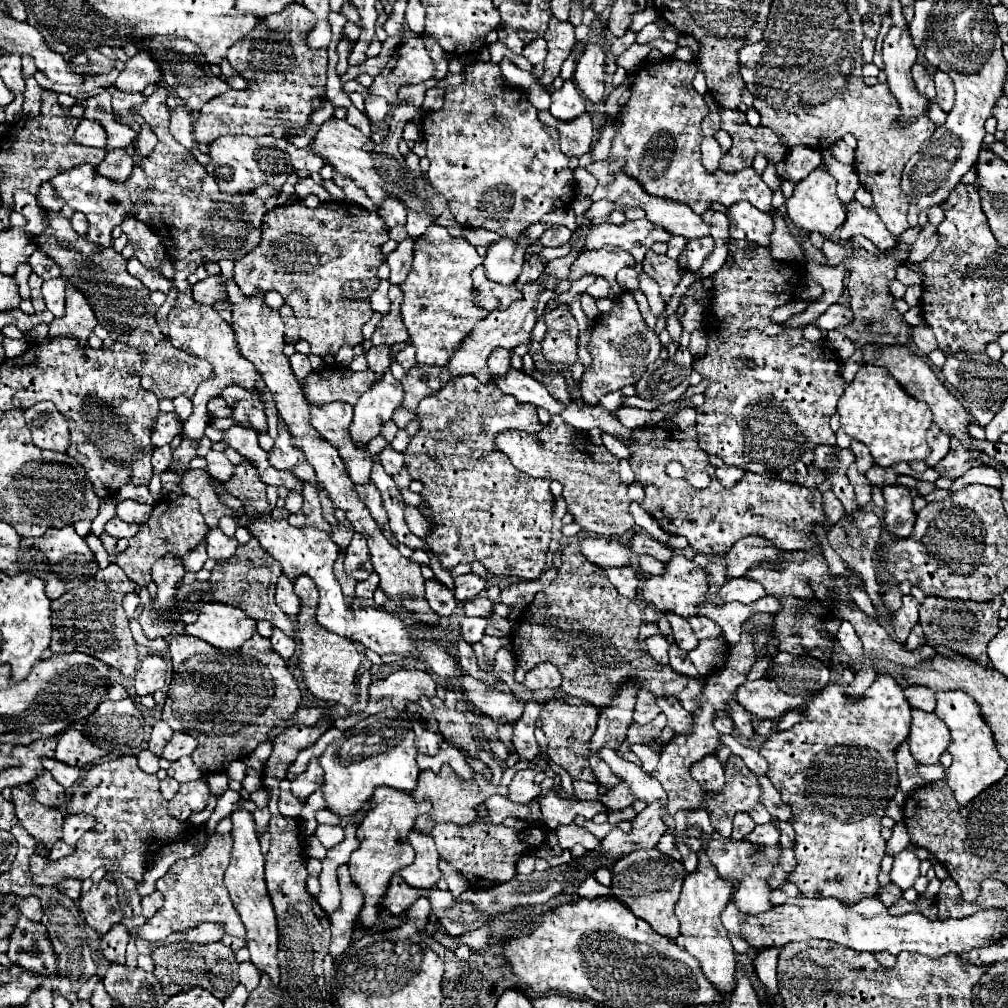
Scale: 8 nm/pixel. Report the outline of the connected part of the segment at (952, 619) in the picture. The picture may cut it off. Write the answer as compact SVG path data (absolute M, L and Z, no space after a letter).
M926 596L920 606L920 626L924 628L926 642L930 646L942 644L952 648L958 654L964 654L976 660L980 666L988 666L986 646L1000 632L998 628L998 610L1002 606L1002 596L994 596L990 602L962 602L962 600L946 600Z

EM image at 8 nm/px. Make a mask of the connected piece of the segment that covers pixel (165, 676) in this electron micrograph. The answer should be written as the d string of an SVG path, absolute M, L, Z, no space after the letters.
M150 654L142 660L136 678L134 678L134 686L136 686L136 694L138 696L146 696L146 694L154 694L158 690L166 690L166 686L170 684L172 672L166 664L166 660L160 654Z

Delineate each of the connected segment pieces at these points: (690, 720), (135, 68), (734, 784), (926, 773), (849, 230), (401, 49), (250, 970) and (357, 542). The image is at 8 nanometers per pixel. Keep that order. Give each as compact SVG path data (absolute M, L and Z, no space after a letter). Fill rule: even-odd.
M674 696L656 698L656 704L658 704L660 710L666 714L668 726L670 726L676 734L682 734L682 728L686 728L686 734L690 734L692 724L694 724L694 716L688 712L688 710L684 710L682 704L680 704Z
M138 52L134 58L126 62L126 68L120 72L114 86L122 92L142 92L148 84L160 80L162 80L162 72L158 64L150 58L148 52Z
M730 756L726 764L726 784L724 792L718 796L708 796L708 812L718 834L724 838L730 836L732 818L736 812L750 812L756 808L756 802L762 800L762 786L758 784L756 774L744 764L740 756Z
M939 764L935 765L918 765L918 772L926 782L935 782L939 779Z
M852 202L846 206L848 216L846 222L840 228L842 238L852 238L852 236L866 236L872 240L880 250L892 250L896 244L896 238L886 230L884 222L878 218L874 208L862 208L858 202Z
M422 36L406 38L392 54L386 68L374 78L370 94L384 96L390 104L396 102L396 92L404 84L420 84L434 76L434 62L430 60Z
M240 962L238 978L240 978L240 984L242 984L242 986L246 986L246 990L248 990L248 992L252 992L252 990L258 986L260 972L258 972L258 968L256 968L252 962Z
M354 534L350 546L346 548L344 570L354 580L364 580L372 574L370 554L368 554L368 546L366 546L366 538L362 538L362 534Z

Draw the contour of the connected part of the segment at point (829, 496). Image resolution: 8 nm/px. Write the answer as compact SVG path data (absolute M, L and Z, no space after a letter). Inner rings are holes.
M828 490L824 492L824 514L826 518L830 518L830 524L836 524L842 516L844 516L844 510L842 510L842 502Z

